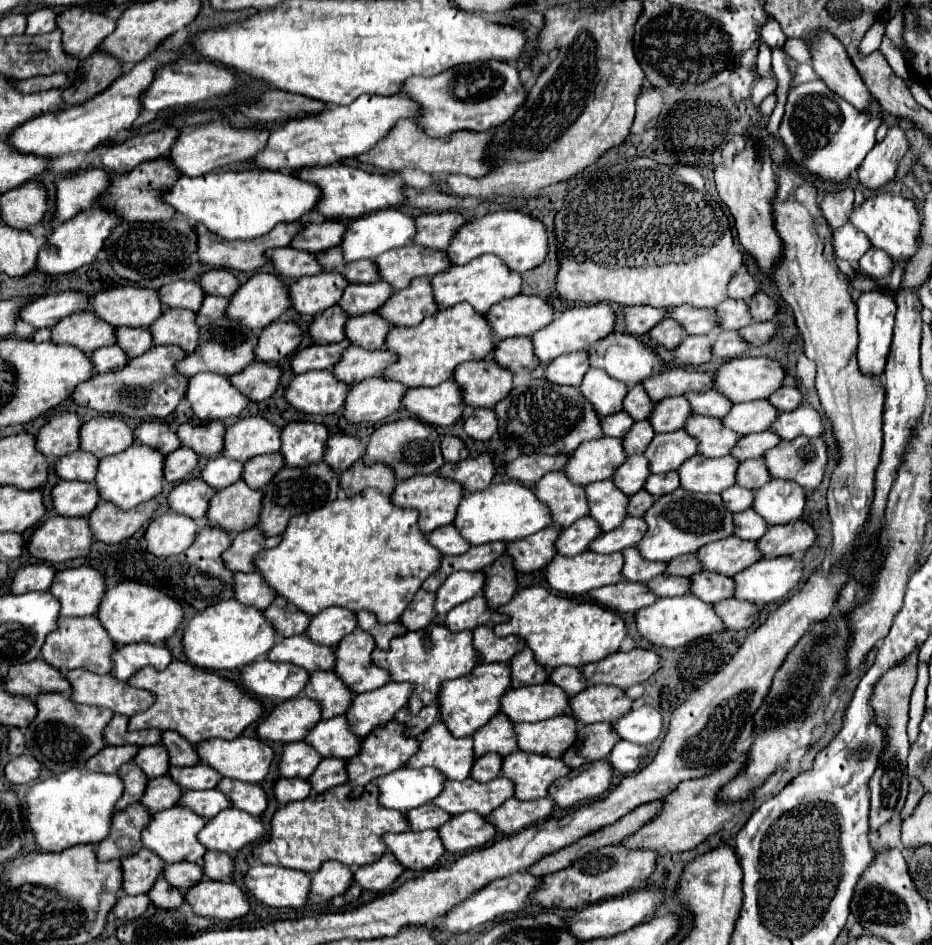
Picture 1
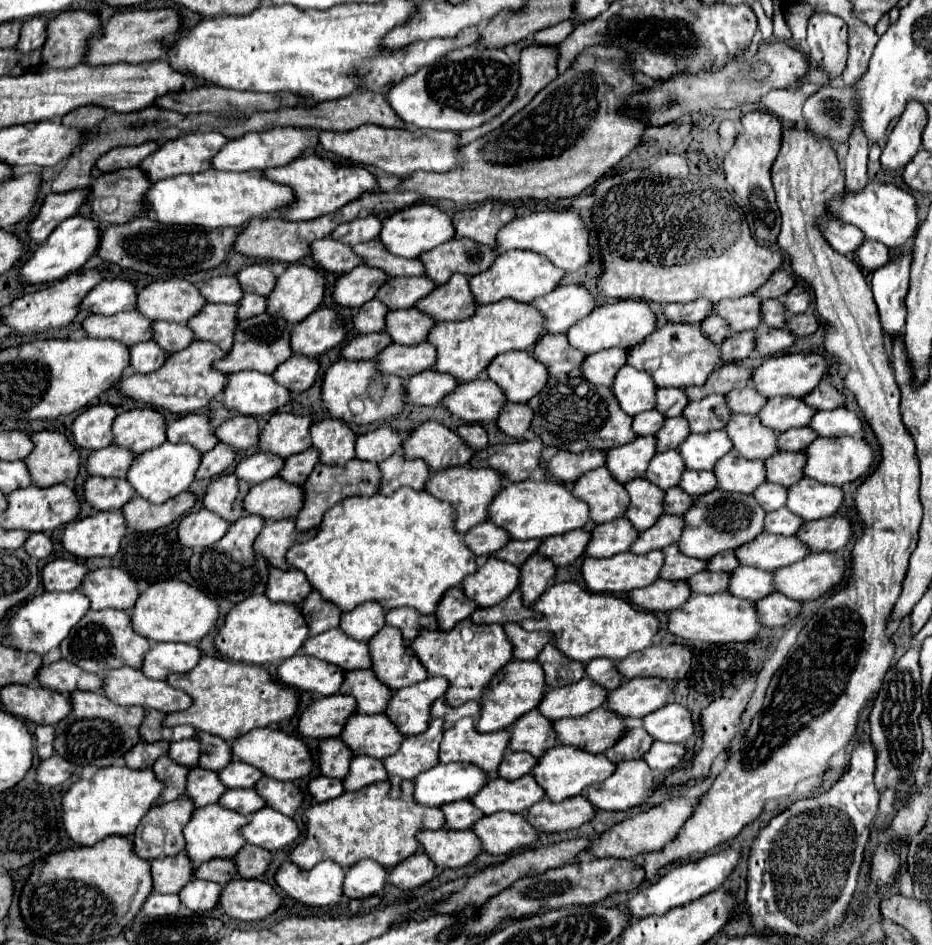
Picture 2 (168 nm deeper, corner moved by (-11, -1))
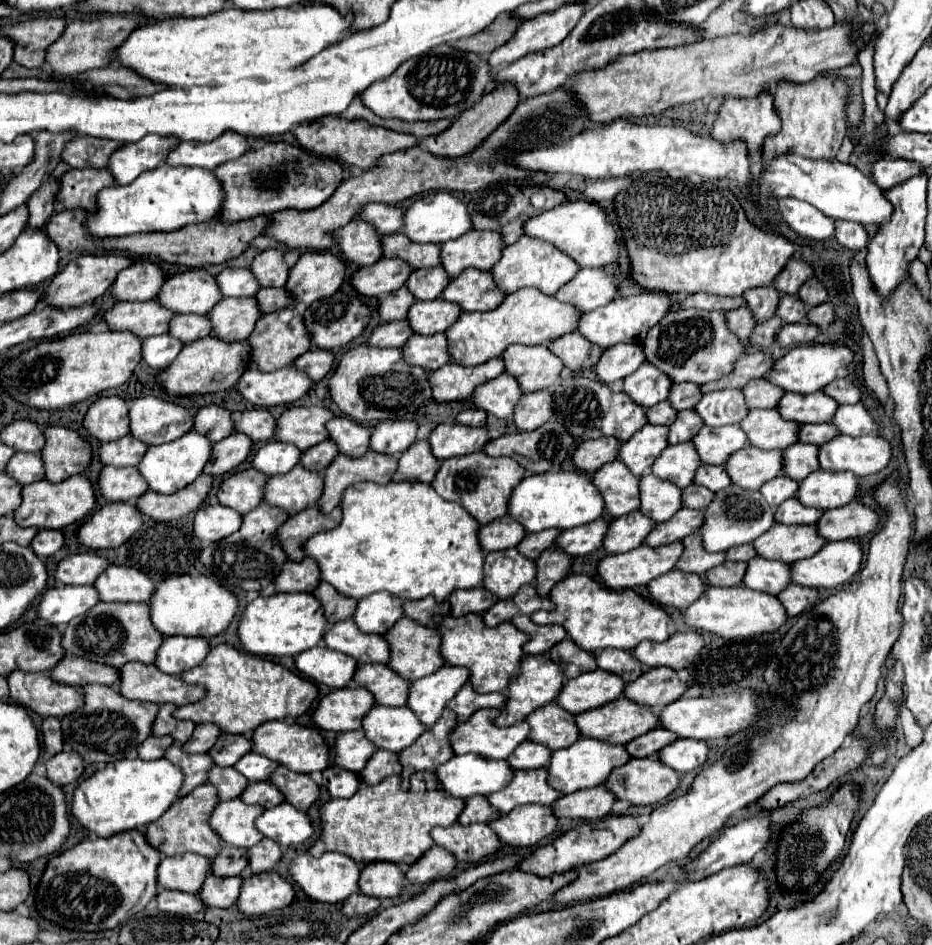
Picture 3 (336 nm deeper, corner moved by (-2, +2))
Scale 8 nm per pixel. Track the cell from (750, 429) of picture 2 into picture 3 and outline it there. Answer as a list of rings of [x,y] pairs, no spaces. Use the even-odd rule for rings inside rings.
[[[752,409],[748,417],[740,423],[746,431],[750,445],[760,449],[786,449],[788,445],[798,443],[798,421],[788,421],[780,417],[778,409]],[[786,443],[786,445],[776,445]]]

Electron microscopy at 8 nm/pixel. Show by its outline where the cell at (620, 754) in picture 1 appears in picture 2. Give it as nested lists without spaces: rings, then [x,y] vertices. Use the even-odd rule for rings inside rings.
[[[653,742],[649,752],[643,754],[643,760],[655,772],[671,772],[683,764],[683,756],[685,756],[683,744]]]

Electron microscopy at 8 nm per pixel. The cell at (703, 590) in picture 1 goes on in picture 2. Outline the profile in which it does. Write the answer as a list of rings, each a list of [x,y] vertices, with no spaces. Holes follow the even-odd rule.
[[[739,566],[739,568],[735,568],[735,572],[731,572],[731,584],[727,586],[727,592],[731,592],[733,596],[739,596],[743,600],[747,598],[747,600],[755,602],[773,592],[771,578],[773,578],[771,572],[763,572],[759,568],[751,568],[751,566]]]

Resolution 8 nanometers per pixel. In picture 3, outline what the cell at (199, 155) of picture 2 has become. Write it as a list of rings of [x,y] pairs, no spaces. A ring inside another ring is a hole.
[[[144,137],[134,145],[118,147],[108,161],[108,169],[114,175],[116,185],[132,183],[140,173],[156,169],[164,163],[166,155],[178,145],[178,139],[164,137]]]

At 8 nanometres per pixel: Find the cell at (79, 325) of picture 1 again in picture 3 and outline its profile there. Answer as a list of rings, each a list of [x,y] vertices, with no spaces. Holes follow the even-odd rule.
[[[120,301],[104,313],[104,321],[112,331],[132,331],[140,339],[168,333],[170,317],[176,313],[152,301]]]

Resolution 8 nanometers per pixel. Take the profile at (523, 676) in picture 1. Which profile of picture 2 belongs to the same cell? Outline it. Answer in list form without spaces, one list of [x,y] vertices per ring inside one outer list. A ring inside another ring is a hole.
[[[547,644],[543,648],[543,652],[537,656],[537,662],[541,664],[547,676],[547,688],[569,686],[579,682],[585,676],[585,666],[579,662],[567,660],[553,644]]]

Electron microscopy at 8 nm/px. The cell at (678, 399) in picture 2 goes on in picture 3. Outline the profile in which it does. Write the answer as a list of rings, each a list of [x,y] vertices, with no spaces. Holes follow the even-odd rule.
[[[674,383],[668,401],[678,411],[684,411],[684,409],[692,409],[700,399],[702,399],[700,385],[694,385],[694,383]]]

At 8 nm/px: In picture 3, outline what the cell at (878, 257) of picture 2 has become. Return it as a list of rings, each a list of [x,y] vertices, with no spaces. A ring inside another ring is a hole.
[[[834,221],[836,225],[836,241],[852,251],[866,251],[868,235],[862,225],[854,225],[854,221]]]

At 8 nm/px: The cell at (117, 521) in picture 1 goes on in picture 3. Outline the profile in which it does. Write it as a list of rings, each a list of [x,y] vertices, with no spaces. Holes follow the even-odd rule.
[[[202,473],[192,485],[170,495],[146,491],[138,499],[138,509],[146,517],[152,517],[156,521],[172,521],[172,519],[186,517],[188,513],[194,513],[204,503],[204,499],[212,489],[212,483],[214,483],[214,477]]]

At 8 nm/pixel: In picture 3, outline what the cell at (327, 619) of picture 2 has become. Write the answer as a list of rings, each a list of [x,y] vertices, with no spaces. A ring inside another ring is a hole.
[[[322,581],[318,585],[314,595],[322,603],[330,625],[334,625],[338,621],[344,621],[344,619],[352,619],[354,609],[356,609],[356,601],[348,599],[348,597],[342,597],[334,587],[326,585],[326,581]]]

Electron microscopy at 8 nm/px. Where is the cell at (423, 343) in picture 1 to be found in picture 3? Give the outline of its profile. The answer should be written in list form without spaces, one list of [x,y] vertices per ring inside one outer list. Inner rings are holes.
[[[520,289],[506,297],[506,301],[492,311],[462,313],[460,319],[446,331],[450,343],[450,355],[462,365],[478,365],[500,357],[508,345],[550,345],[554,339],[576,331],[578,317],[582,313],[570,303],[562,303],[556,297],[544,295],[540,289]]]

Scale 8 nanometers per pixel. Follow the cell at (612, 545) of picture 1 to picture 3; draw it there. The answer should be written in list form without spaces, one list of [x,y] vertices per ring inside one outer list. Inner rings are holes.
[[[684,507],[670,521],[656,525],[656,529],[646,537],[644,543],[650,547],[658,547],[658,545],[682,541],[686,535],[696,533],[702,527],[702,521],[704,521],[704,511]]]

